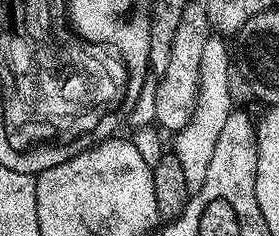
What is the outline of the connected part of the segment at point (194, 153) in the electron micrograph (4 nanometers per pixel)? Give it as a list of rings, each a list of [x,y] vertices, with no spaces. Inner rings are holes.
[[[210,35],[207,39],[199,62],[199,89],[193,114],[189,122],[172,138],[171,151],[179,159],[179,163],[185,165],[185,174],[189,177],[187,187],[191,191],[197,186],[198,179],[203,179],[207,175],[215,131],[223,127],[225,115],[231,109],[231,104],[229,105],[229,49],[221,41],[224,40],[217,35]]]

